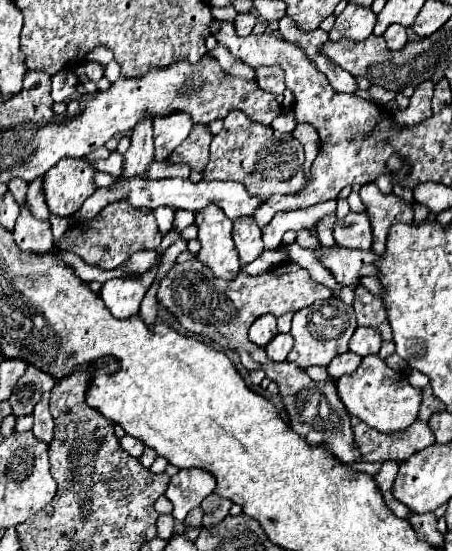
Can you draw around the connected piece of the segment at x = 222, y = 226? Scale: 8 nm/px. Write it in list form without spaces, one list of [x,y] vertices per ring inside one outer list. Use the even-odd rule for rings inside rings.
[[[217,206],[203,208],[195,216],[195,224],[199,226],[199,242],[201,250],[197,258],[217,276],[223,280],[233,280],[243,266],[237,260],[237,250],[231,238],[233,222],[221,212]]]

